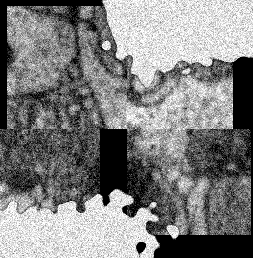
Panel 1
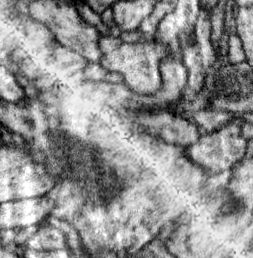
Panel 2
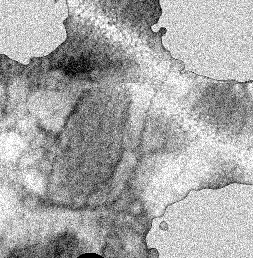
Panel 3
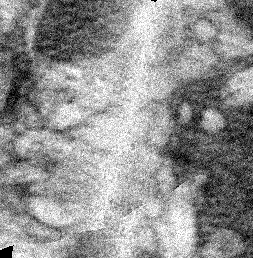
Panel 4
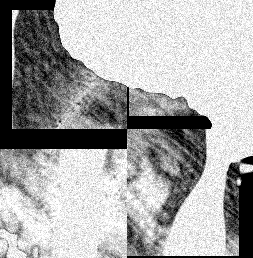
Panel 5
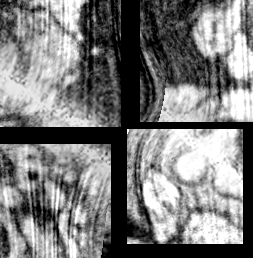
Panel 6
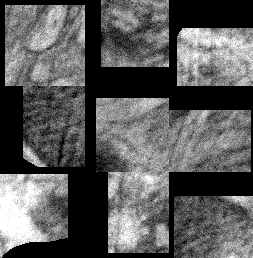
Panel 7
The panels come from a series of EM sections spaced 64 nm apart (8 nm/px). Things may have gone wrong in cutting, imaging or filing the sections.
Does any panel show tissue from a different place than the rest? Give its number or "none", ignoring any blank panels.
2

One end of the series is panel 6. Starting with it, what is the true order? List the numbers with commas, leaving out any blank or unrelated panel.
6, 7, 4, 5, 1, 3

